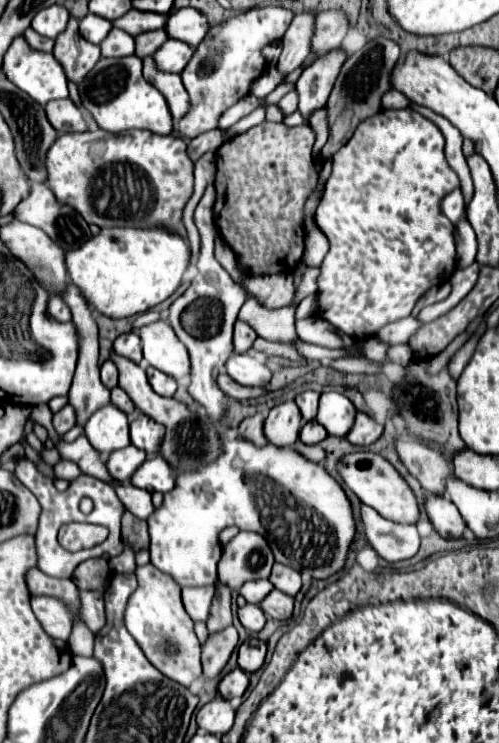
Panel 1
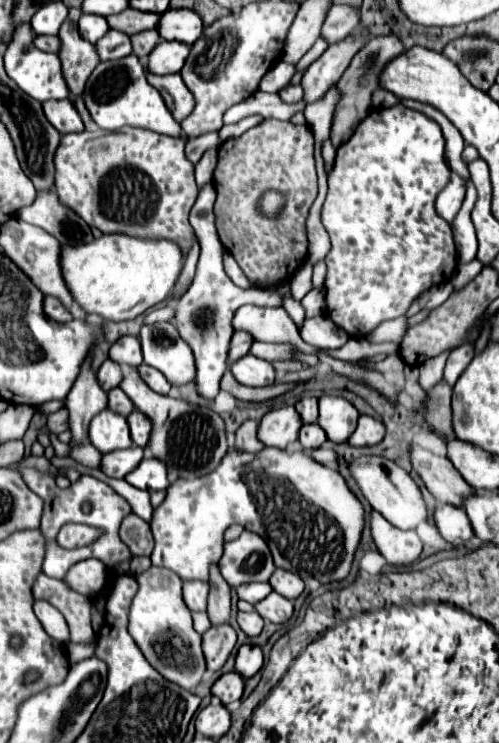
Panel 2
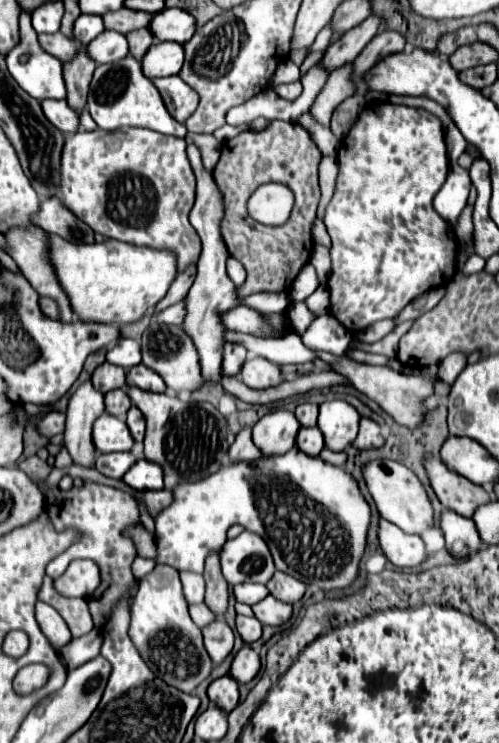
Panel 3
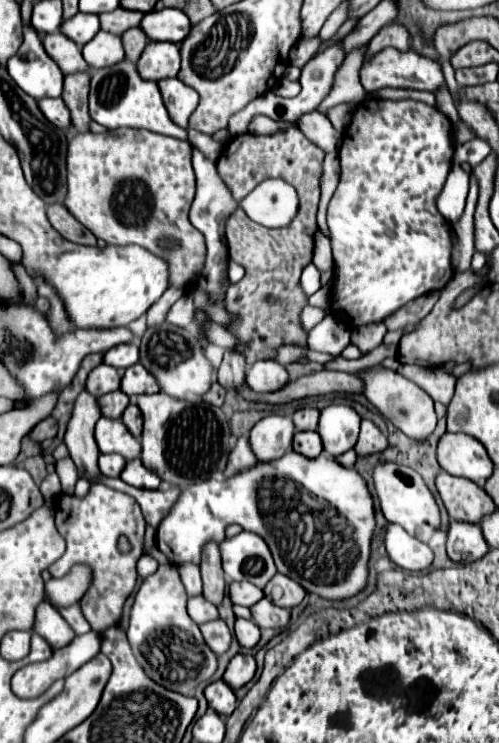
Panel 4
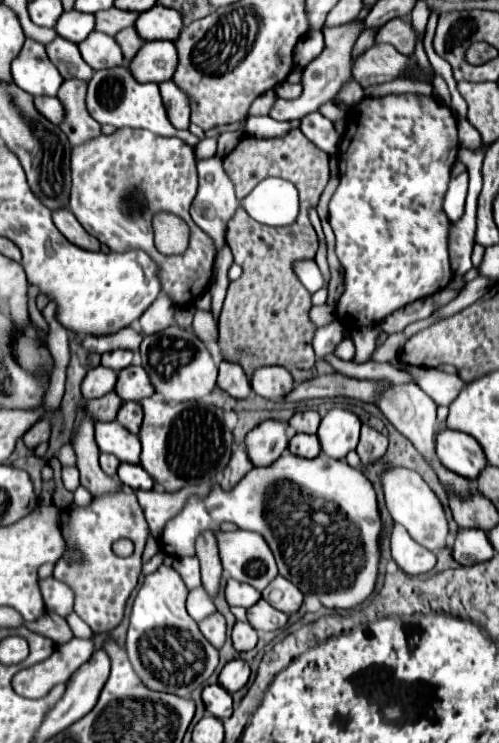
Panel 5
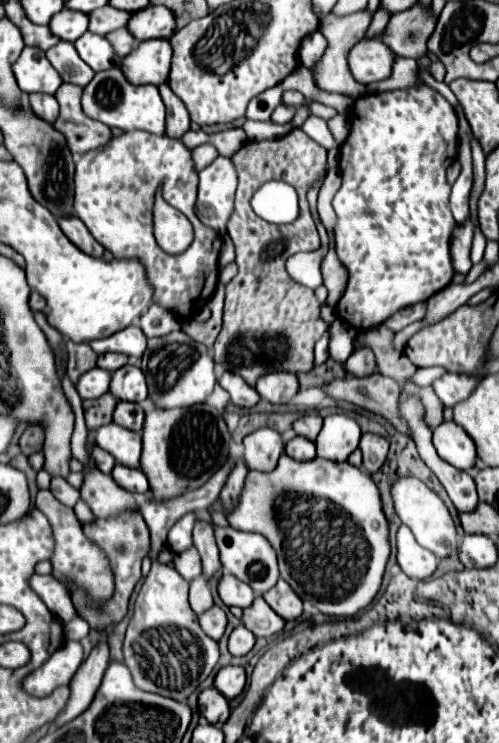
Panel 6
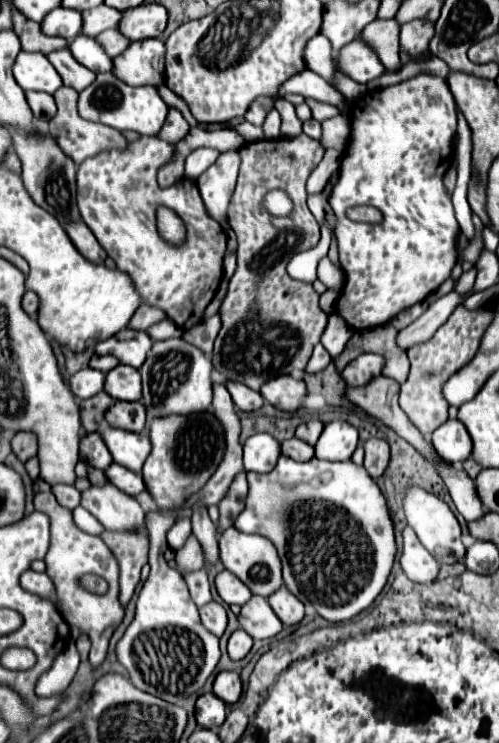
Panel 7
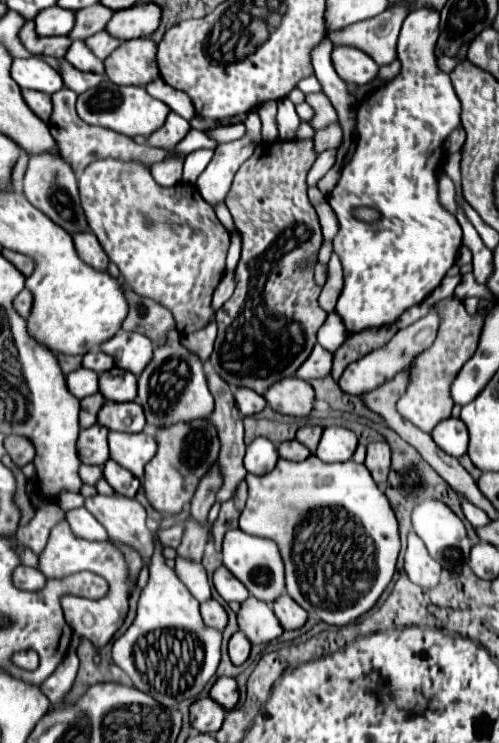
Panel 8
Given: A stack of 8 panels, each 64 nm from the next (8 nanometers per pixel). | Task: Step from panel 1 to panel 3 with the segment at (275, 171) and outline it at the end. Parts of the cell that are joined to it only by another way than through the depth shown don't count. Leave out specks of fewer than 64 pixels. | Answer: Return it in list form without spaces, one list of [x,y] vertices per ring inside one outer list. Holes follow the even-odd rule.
[[[272,120],[264,130],[246,130],[222,146],[220,160],[214,168],[214,180],[224,200],[224,218],[220,232],[232,258],[236,258],[248,272],[246,282],[238,288],[242,296],[254,292],[282,292],[286,290],[300,268],[310,260],[312,252],[312,222],[320,200],[318,164],[320,150],[310,140],[310,134],[298,122]],[[278,182],[294,192],[294,208],[282,226],[266,226],[248,214],[250,194],[266,184]]]

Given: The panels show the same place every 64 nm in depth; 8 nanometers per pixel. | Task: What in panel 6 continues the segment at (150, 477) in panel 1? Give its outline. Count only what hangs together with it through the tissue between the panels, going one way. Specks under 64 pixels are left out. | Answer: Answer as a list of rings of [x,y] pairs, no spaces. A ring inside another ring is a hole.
[[[116,464],[112,478],[118,480],[118,484],[122,484],[122,488],[126,488],[128,492],[148,492],[150,490],[146,474],[138,468],[126,468],[122,464]]]

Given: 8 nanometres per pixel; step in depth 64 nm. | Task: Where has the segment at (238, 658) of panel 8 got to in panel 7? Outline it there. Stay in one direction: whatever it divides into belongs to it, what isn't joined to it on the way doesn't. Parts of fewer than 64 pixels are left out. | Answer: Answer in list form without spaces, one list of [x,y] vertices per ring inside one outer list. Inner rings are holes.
[[[238,628],[228,640],[228,654],[232,660],[242,660],[250,652],[250,648],[252,648],[252,638],[242,628]]]

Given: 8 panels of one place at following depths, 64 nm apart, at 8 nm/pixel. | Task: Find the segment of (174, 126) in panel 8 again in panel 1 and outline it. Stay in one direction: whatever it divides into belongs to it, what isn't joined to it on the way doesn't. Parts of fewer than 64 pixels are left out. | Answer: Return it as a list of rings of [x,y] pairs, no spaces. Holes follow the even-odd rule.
[[[146,56],[144,58],[144,78],[164,94],[174,120],[180,120],[188,112],[190,100],[188,100],[188,92],[182,86],[180,74],[168,74],[168,72],[158,70],[154,58]]]

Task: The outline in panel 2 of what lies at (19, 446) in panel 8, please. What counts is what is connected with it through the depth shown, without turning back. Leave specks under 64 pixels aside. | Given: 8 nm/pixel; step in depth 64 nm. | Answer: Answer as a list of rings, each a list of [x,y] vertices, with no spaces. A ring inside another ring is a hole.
[[[60,408],[58,412],[48,414],[48,424],[46,426],[54,434],[60,434],[60,432],[68,430],[70,428],[70,424],[68,424],[68,410],[66,408]]]

